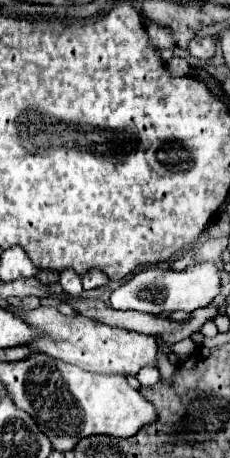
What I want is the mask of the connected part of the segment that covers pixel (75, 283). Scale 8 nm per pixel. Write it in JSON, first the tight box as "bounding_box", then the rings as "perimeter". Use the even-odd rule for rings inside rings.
{"bounding_box":[60,269,84,297],"perimeter":[[[70,269],[60,273],[60,285],[62,285],[62,291],[66,295],[70,295],[70,297],[80,297],[82,291],[84,291],[80,277],[74,271],[70,271]]]}

